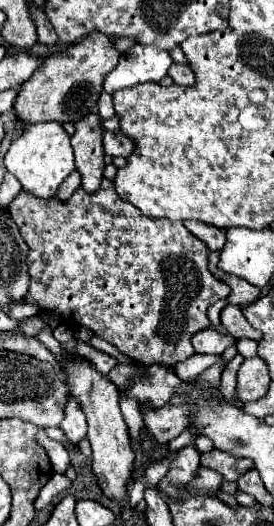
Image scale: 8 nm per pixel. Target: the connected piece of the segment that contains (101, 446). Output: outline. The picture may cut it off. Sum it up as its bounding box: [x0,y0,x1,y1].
[65,361,135,501]

